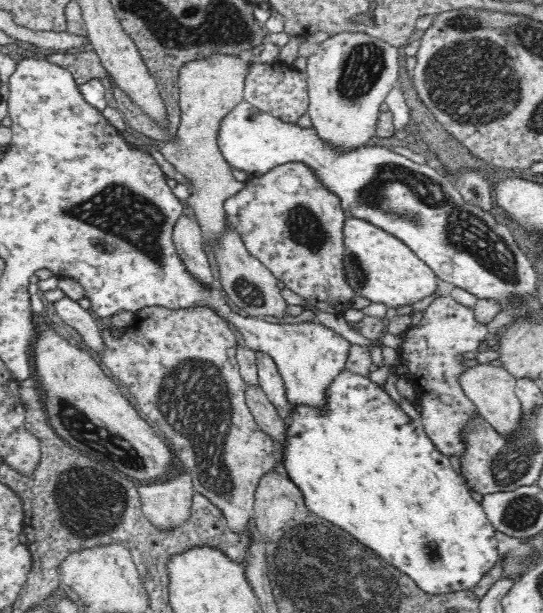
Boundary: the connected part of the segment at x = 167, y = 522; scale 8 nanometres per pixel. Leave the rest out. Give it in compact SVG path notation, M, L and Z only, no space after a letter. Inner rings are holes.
M182 468L168 482L137 485L141 509L148 522L162 532L170 532L190 520L195 495L193 480Z

